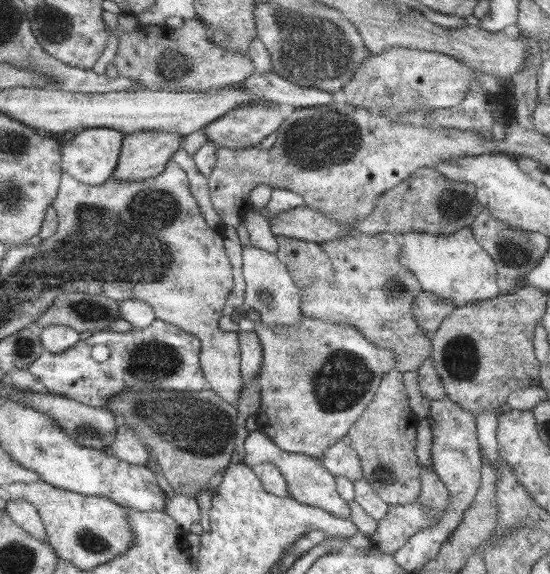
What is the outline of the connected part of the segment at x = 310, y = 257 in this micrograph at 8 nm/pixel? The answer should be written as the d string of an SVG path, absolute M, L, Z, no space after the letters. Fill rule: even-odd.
M278 235L278 250L274 253L286 265L299 289L309 287L313 278L333 280L333 261L323 251L320 242Z

